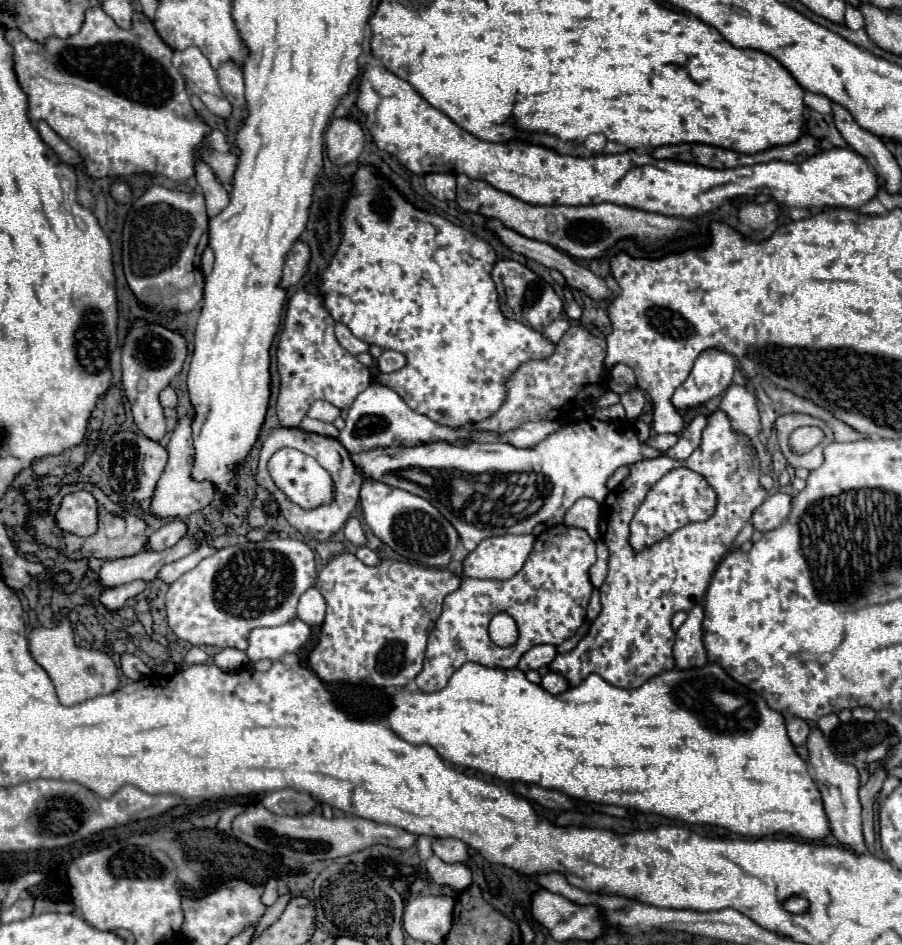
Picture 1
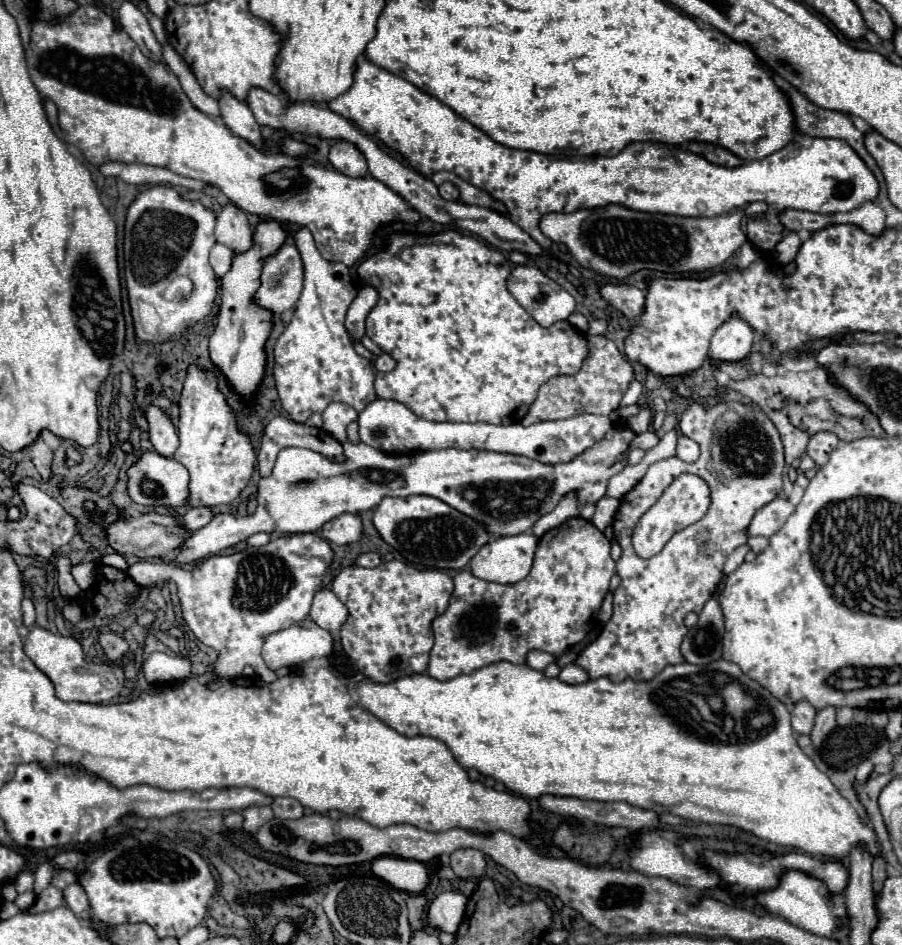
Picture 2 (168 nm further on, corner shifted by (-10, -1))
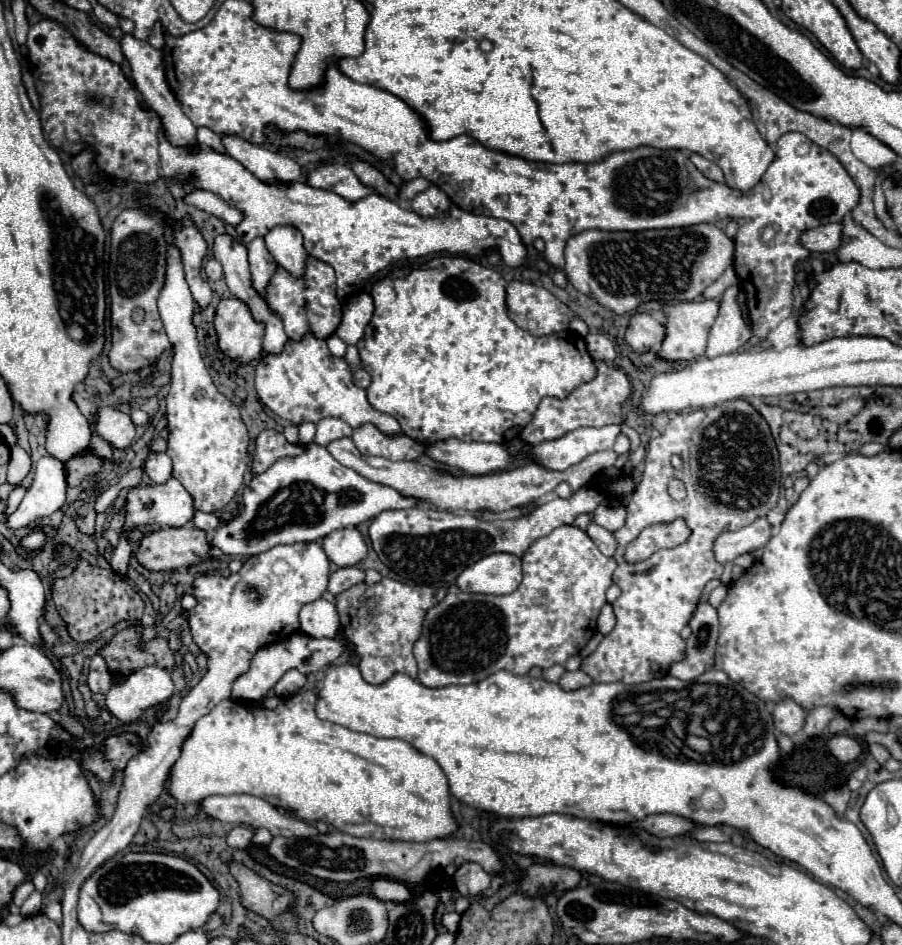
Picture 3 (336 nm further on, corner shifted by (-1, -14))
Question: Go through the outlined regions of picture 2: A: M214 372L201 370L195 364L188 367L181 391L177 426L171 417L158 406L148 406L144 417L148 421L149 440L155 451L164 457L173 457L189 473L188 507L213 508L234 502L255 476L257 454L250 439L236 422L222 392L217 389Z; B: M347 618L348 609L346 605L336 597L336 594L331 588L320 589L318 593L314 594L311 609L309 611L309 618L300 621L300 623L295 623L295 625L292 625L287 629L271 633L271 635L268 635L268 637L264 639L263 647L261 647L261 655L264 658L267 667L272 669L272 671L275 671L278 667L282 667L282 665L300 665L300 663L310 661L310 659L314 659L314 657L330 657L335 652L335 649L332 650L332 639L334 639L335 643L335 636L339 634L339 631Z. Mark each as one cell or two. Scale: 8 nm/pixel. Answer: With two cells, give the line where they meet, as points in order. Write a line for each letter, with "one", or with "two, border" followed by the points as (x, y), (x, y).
A: two, border (176, 426), (178, 445), (172, 456)
B: two, border (309, 617), (321, 626), (334, 636)

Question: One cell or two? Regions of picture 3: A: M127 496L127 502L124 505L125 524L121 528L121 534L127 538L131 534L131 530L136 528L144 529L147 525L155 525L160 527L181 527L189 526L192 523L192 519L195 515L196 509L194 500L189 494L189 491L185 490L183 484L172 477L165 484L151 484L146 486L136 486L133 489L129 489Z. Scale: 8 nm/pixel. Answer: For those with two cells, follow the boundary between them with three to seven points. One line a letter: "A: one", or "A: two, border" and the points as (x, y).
A: one

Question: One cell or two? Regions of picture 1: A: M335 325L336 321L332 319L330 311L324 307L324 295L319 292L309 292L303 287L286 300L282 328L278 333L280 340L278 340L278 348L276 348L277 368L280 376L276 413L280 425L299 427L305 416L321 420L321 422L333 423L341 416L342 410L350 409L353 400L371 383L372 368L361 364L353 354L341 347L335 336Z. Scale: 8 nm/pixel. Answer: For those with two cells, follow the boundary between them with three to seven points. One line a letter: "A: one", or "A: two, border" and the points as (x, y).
A: two, border (340, 411), (333, 403), (325, 399), (318, 399), (307, 410), (307, 415)

